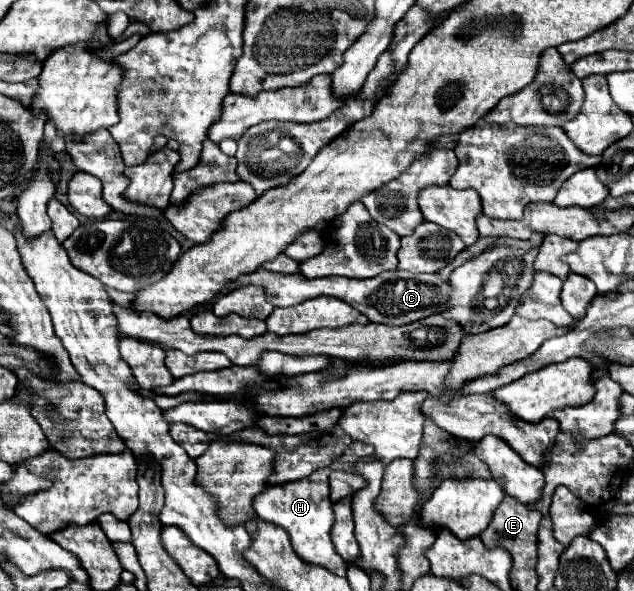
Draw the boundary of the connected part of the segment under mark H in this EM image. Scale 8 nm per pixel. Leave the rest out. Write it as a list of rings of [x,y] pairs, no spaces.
[[[353,441],[345,453],[341,457],[337,457],[331,465],[311,473],[305,479],[297,479],[297,481],[289,481],[283,485],[271,485],[265,487],[263,493],[259,493],[253,501],[253,509],[255,513],[269,521],[275,523],[279,527],[283,527],[293,543],[295,553],[313,565],[321,565],[325,569],[329,569],[335,575],[345,575],[345,561],[339,557],[339,553],[335,551],[333,543],[331,543],[331,527],[335,521],[335,513],[331,509],[331,499],[329,499],[329,473],[331,471],[347,471],[347,473],[355,473],[355,463],[361,457],[367,457],[373,453],[373,445],[361,443],[361,441]]]

